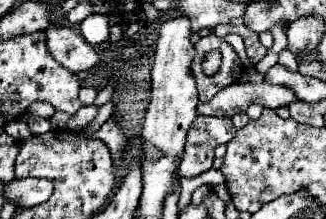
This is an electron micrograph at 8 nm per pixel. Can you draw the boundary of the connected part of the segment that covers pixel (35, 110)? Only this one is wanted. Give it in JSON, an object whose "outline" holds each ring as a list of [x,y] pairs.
{"outline":[[[34,102],[28,110],[28,116],[51,118],[55,113],[54,107],[47,102]]]}

